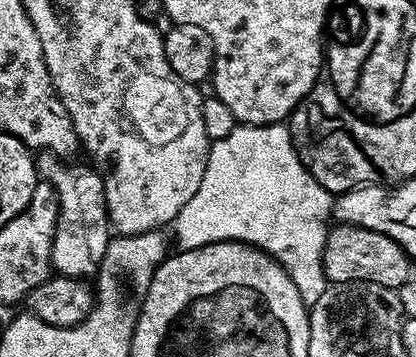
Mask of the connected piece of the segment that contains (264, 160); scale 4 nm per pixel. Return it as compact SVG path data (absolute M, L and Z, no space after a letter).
M285 123L234 127L238 128L211 143L204 178L200 178L200 190L192 194L192 199L174 219L173 243L175 240L177 247L184 252L225 240L250 244L273 256L289 272L292 282L296 282L300 290L300 298L307 306L311 306L320 301L328 287L322 259L328 231L326 219L331 219L335 197L324 186L320 186L320 182L316 182L316 178L312 178L312 174L300 162Z

